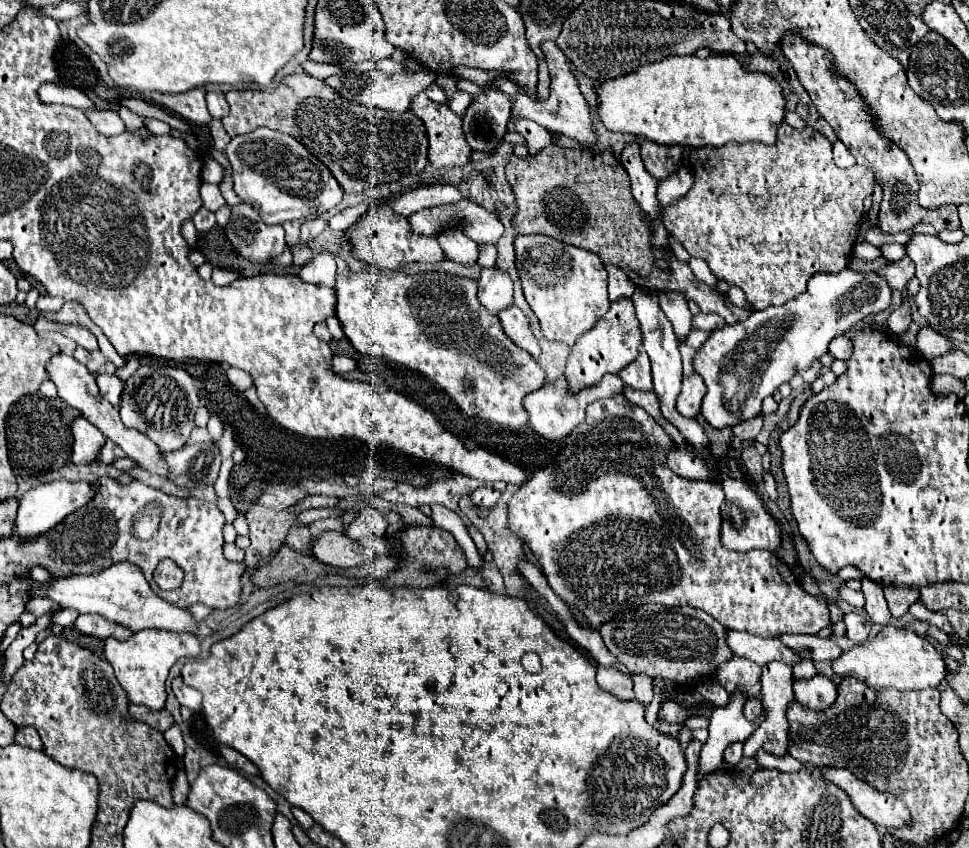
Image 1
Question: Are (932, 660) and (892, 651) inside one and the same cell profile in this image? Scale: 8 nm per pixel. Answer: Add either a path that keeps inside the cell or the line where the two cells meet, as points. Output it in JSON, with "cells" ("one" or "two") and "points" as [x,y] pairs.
{"cells":"one","points":[[922,659]]}

